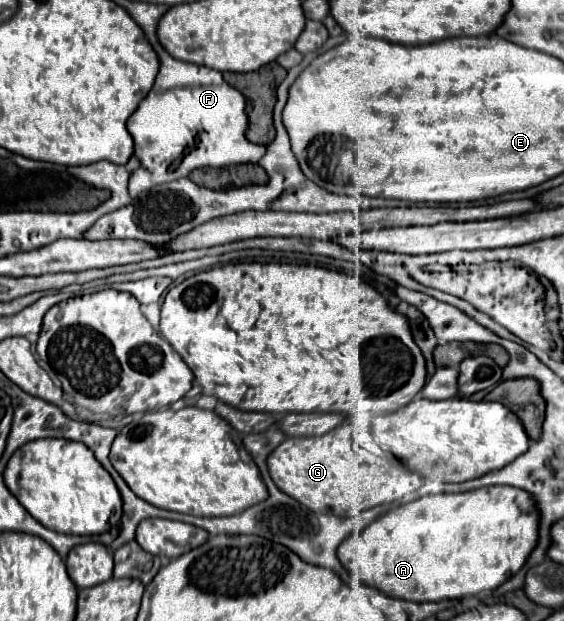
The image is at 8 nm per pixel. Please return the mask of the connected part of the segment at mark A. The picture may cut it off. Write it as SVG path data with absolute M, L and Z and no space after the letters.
M502 485L466 493L426 495L388 511L364 531L352 535L350 543L352 557L348 569L358 569L360 579L366 585L390 597L418 603L460 599L466 595L478 595L486 589L496 589L524 567L534 543L538 543L538 507L534 507L534 499L530 499L526 491Z

